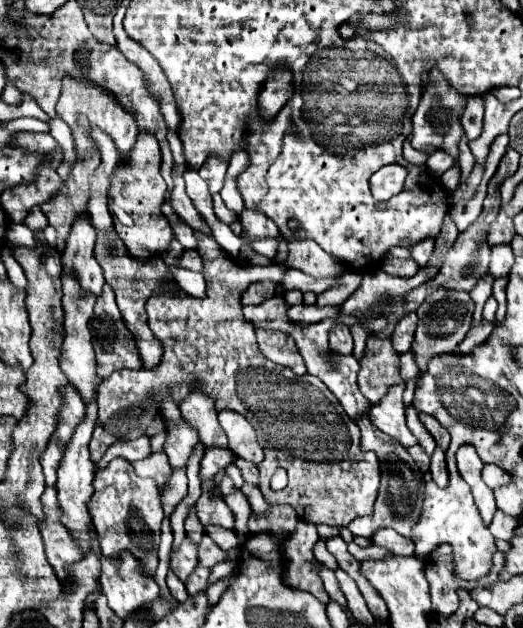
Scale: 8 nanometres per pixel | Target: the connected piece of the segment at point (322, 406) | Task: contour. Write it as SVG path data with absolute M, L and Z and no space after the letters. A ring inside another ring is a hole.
M197 232L197 248L205 268L205 282L207 290L203 298L187 296L185 292L177 292L177 296L169 296L169 292L157 292L147 300L147 314L149 314L149 328L153 334L163 342L165 354L161 364L153 372L197 372L197 380L205 392L215 400L217 412L219 410L235 410L243 414L255 428L259 444L265 452L265 460L257 466L259 468L259 488L269 504L291 504L297 516L311 524L327 524L327 526L347 526L351 520L359 516L369 516L373 512L373 504L379 492L379 460L375 454L365 452L365 462L361 458L359 448L359 428L345 410L341 408L339 400L331 394L331 390L315 376L303 374L295 376L271 360L265 360L257 348L255 328L249 320L245 320L241 312L241 294L253 282L273 280L279 282L287 268L285 266L239 266L217 242L213 236ZM277 468L285 468L289 476L289 484L281 492L273 492L269 488L269 480Z

